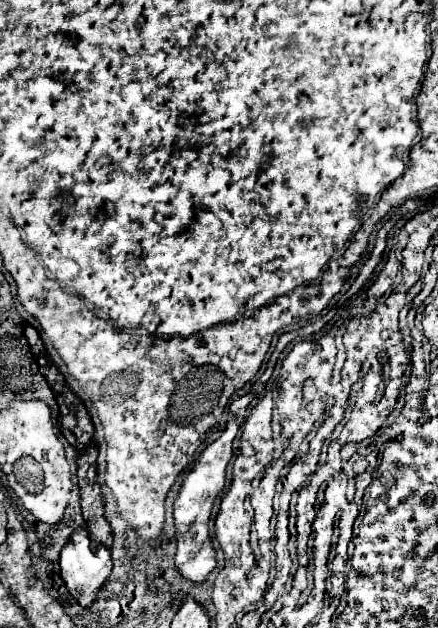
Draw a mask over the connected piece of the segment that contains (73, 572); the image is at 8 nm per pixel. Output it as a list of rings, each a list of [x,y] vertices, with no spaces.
[[[77,530],[69,544],[61,550],[61,560],[59,560],[59,566],[61,566],[61,578],[65,580],[71,596],[75,602],[79,602],[83,608],[91,608],[91,604],[97,600],[97,592],[99,588],[107,582],[109,574],[111,574],[111,568],[113,568],[113,562],[111,562],[111,552],[103,546],[97,546],[97,550],[93,552],[91,548],[91,536],[85,534],[85,530]]]

